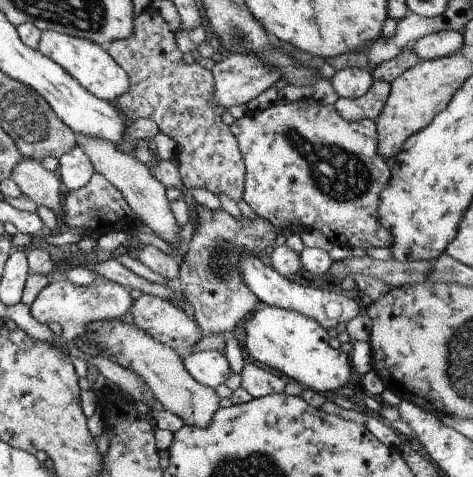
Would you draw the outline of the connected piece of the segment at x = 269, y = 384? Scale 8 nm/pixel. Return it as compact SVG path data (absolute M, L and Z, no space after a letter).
M246 361L240 375L242 389L250 393L253 398L281 394L286 387L282 377L258 367L254 362Z

